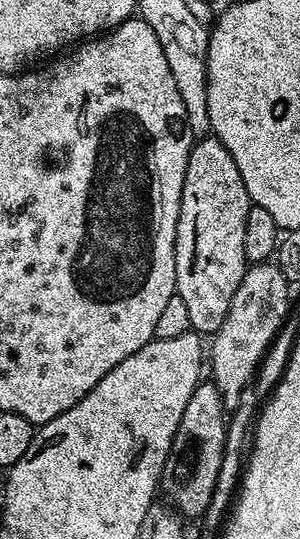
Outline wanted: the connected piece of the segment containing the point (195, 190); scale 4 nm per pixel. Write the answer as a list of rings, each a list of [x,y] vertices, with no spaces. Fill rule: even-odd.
[[[201,138],[196,141],[187,162],[187,174],[183,182],[183,198],[181,199],[181,217],[177,223],[175,238],[175,278],[179,298],[187,305],[191,317],[191,329],[197,334],[216,334],[231,310],[231,302],[239,284],[245,277],[247,261],[245,259],[245,231],[247,230],[247,214],[251,201],[247,194],[247,186],[243,186],[243,174],[239,174],[239,166],[235,166],[235,158],[216,138]]]

